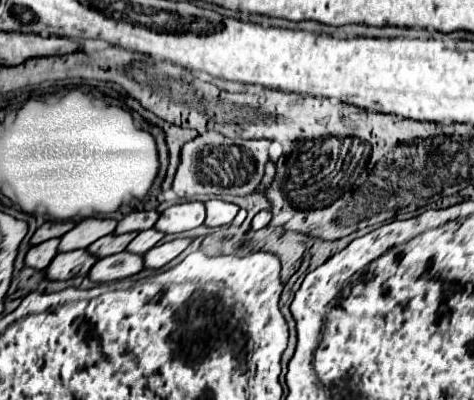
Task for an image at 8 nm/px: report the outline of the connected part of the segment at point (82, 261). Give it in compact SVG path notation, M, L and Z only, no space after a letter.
M86 249L70 251L70 253L58 253L56 259L52 259L50 267L46 267L48 279L72 279L76 275L86 275L90 265L94 265L94 257Z

